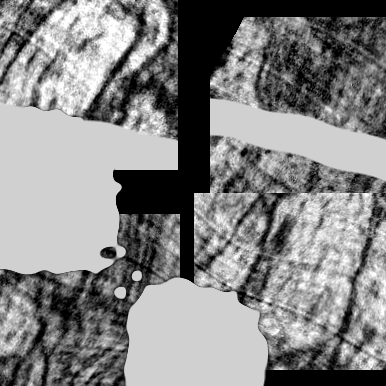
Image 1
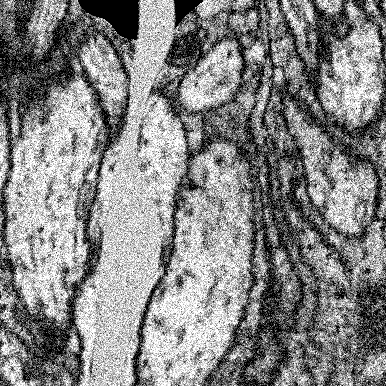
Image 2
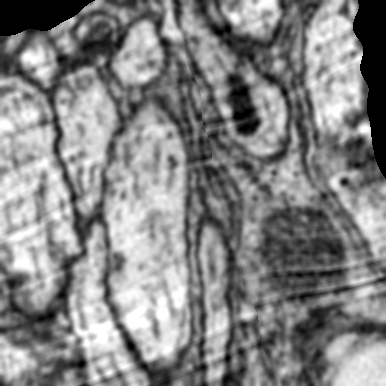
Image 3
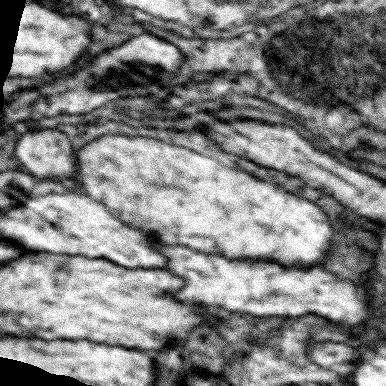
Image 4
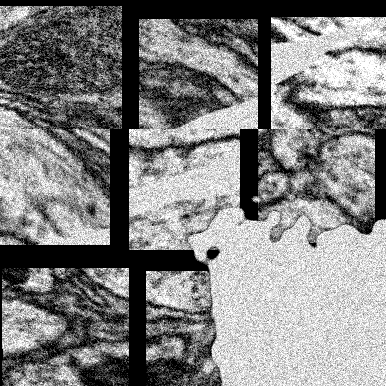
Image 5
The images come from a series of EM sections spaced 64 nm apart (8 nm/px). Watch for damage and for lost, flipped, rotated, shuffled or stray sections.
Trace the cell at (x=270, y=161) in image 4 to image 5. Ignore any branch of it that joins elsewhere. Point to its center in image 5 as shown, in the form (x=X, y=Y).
(x=144, y=32)

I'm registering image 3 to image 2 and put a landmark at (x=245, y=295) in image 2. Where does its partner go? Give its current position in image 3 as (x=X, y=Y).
(x=186, y=260)

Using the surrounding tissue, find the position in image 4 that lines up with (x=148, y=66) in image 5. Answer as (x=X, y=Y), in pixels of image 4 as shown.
(x=264, y=171)

